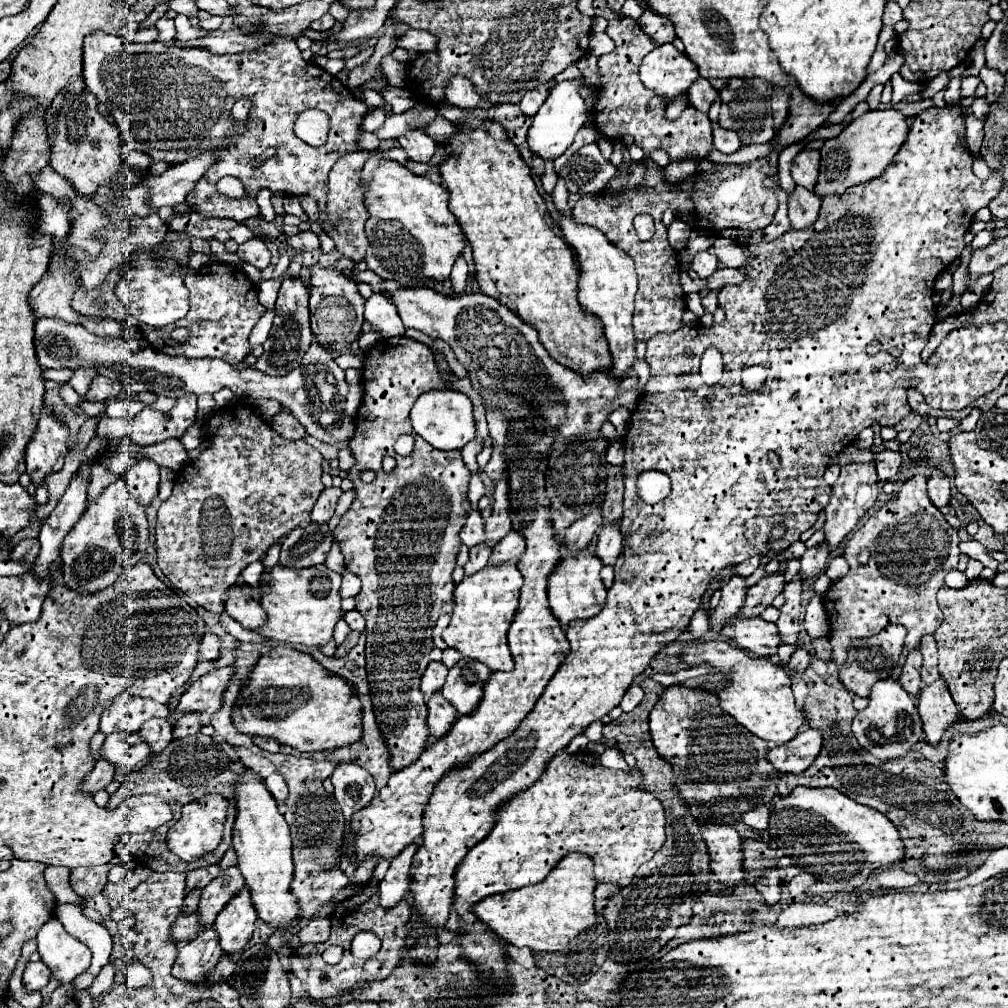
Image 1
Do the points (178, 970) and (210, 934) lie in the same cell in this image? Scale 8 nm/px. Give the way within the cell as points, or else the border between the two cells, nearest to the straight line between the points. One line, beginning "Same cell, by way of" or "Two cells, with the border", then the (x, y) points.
Same cell, by way of (183, 973), (193, 951)

